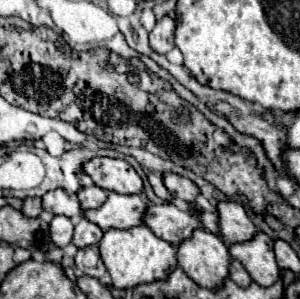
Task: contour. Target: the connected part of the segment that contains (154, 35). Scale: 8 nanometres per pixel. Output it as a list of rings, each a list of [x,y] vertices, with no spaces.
[[[164,16],[162,20],[156,22],[154,30],[150,32],[150,46],[158,54],[166,54],[168,50],[174,48],[174,28],[176,28],[176,22],[170,16]]]

